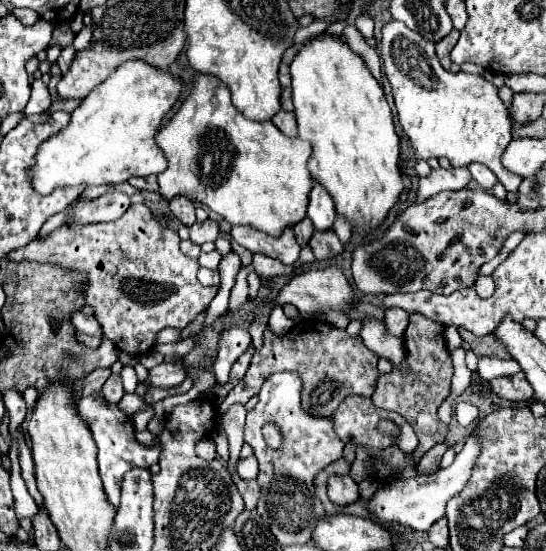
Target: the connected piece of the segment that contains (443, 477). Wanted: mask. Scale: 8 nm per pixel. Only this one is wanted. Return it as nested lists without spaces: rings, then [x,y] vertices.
[[[471,432],[465,440],[463,450],[455,456],[455,462],[449,468],[441,468],[433,474],[425,474],[425,476],[417,476],[411,480],[391,480],[385,482],[383,486],[379,486],[379,490],[375,492],[375,496],[369,500],[369,510],[381,520],[381,522],[399,522],[399,524],[407,524],[413,530],[425,532],[431,528],[431,524],[435,524],[439,518],[445,516],[445,506],[447,502],[459,494],[459,490],[465,488],[465,484],[471,478],[471,472],[475,468],[475,462],[479,458],[481,452],[481,438]]]

